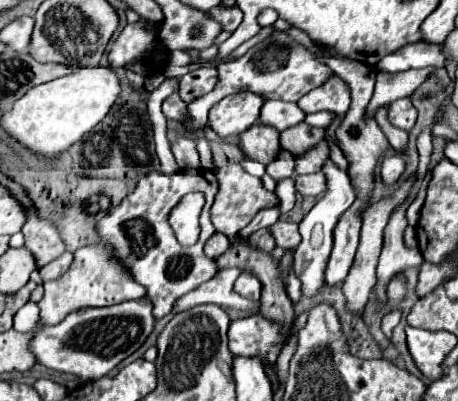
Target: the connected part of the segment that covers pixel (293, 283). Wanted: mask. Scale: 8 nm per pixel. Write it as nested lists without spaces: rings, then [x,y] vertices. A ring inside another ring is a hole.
[[[289,267],[289,273],[287,273],[287,295],[291,297],[293,303],[297,303],[301,297],[301,281],[297,279],[293,267]]]

